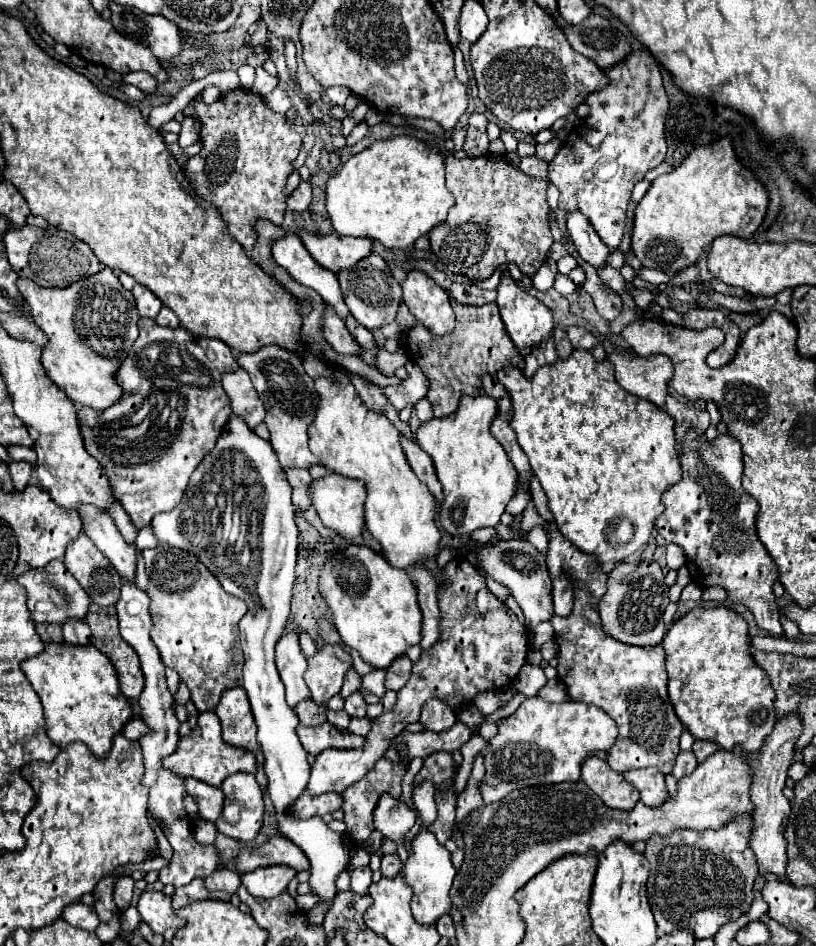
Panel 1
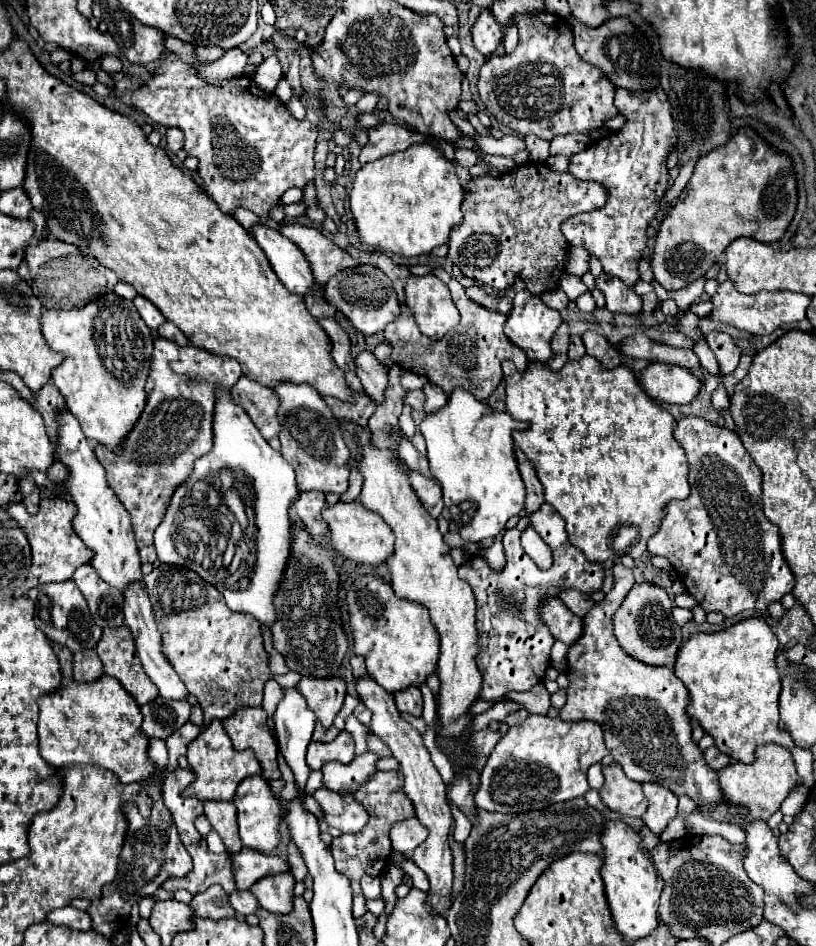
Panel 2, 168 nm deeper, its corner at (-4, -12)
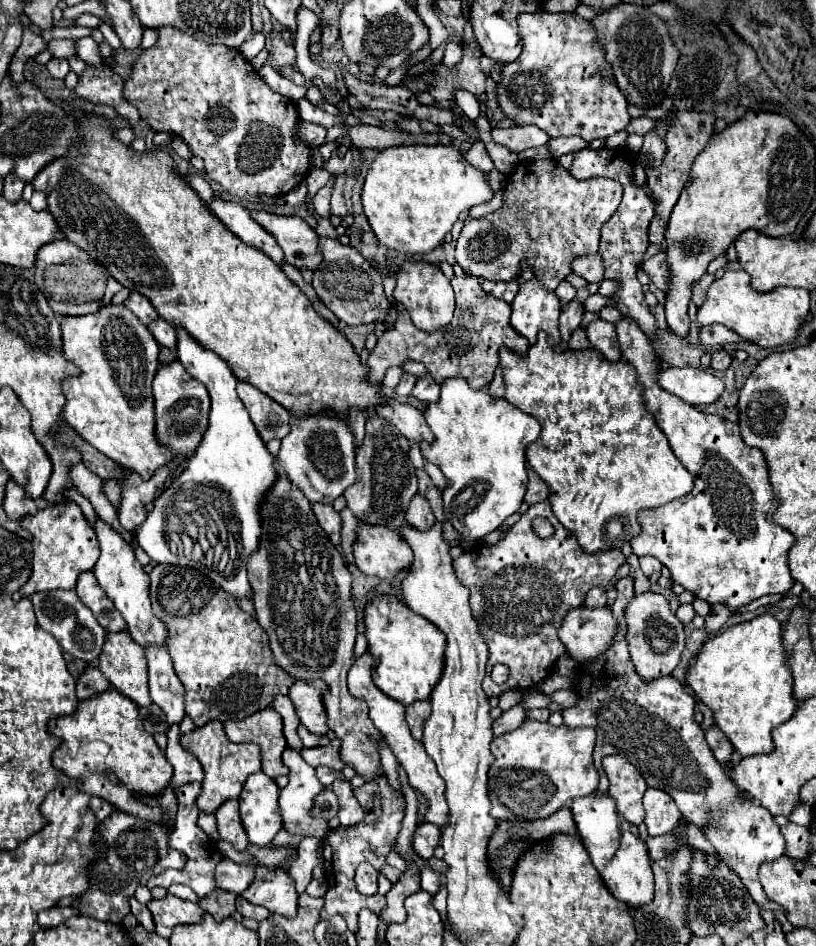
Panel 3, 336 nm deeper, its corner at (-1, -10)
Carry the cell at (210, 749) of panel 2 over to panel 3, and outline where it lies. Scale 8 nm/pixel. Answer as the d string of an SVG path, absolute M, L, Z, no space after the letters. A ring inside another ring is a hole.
M212 720L206 726L196 728L192 732L184 732L180 736L180 742L186 750L190 750L200 760L200 764L204 768L204 774L206 774L204 780L202 780L202 794L196 800L196 804L202 812L214 814L220 808L220 804L224 804L226 800L238 800L246 778L252 772L262 770L260 748L252 742L248 742L248 744L246 742L242 742L242 744L230 742L226 732L224 732L224 726L218 720Z

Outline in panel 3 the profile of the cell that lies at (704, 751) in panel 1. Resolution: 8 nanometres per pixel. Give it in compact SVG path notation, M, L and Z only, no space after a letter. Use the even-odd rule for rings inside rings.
M712 724L712 726L706 730L706 740L708 740L708 744L710 744L710 748L712 748L716 760L724 766L724 764L732 758L732 752L734 752L734 748L732 748L732 744L728 742L726 734L724 734L716 724Z

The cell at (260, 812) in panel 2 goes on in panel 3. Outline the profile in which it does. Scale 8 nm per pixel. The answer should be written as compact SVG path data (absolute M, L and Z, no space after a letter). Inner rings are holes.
M264 772L250 774L240 794L240 816L252 844L266 846L282 828L278 786Z

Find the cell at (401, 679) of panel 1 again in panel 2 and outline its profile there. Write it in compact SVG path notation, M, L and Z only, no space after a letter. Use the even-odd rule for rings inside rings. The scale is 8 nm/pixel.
M411 686L403 692L395 692L393 696L395 696L395 704L397 704L399 712L409 712L409 714L421 716L423 698L421 698L421 692L419 692L417 686Z

